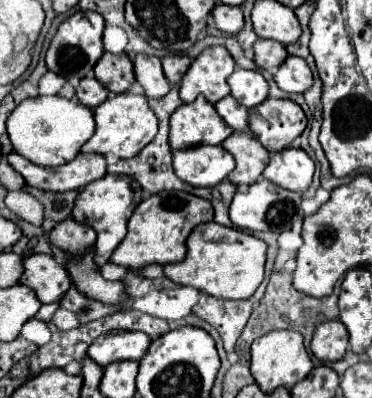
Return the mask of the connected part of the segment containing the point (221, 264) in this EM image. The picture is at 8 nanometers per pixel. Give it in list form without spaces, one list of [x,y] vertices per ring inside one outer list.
[[[206,222],[192,230],[192,234],[186,240],[186,246],[188,254],[182,262],[164,266],[164,276],[176,284],[198,288],[216,298],[238,300],[252,296],[252,292],[256,292],[256,288],[264,278],[264,262],[268,246],[264,240],[248,232],[228,228],[216,222]]]

